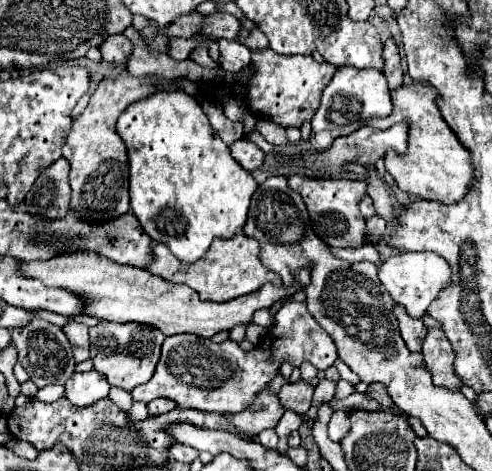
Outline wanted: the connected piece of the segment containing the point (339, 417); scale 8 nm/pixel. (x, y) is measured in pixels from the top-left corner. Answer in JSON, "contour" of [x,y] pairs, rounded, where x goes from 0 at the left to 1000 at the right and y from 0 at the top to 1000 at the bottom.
{"contour":[[[681,873],[669,894],[669,928],[677,928],[677,936],[689,941],[705,919],[709,919],[709,881],[701,873]]]}

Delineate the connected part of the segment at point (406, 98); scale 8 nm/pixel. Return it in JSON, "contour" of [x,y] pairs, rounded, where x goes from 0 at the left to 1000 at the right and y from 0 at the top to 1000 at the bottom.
{"contour":[[[831,176],[815,180],[795,193],[795,219],[799,236],[787,248],[770,253],[746,253],[746,265],[758,274],[791,274],[803,261],[827,257],[831,261],[831,295],[827,295],[827,321],[787,321],[783,325],[783,355],[803,380],[807,397],[831,414],[843,414],[852,423],[884,423],[900,431],[921,431],[937,423],[949,410],[949,397],[957,389],[961,355],[957,355],[957,329],[949,316],[937,312],[937,304],[925,295],[925,282],[909,270],[900,248],[892,244],[892,231],[884,223],[884,189],[864,176]]]}

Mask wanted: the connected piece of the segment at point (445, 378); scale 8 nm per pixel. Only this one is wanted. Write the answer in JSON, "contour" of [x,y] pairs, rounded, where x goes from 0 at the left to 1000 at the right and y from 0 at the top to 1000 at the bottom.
{"contour":[[[892,694],[868,699],[856,749],[868,771],[868,788],[880,800],[880,813],[933,830],[937,805],[921,788],[925,749],[917,745],[917,728],[909,728],[909,715],[900,711],[900,703]]]}

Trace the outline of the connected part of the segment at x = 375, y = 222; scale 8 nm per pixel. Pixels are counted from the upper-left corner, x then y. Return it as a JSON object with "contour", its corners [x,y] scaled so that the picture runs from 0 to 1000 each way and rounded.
{"contour":[[[774,456],[750,461],[750,465],[746,465],[746,495],[750,495],[754,516],[766,520],[766,516],[774,512],[774,503],[783,503],[783,495],[787,495],[787,473],[783,473],[783,465],[778,465]]]}

